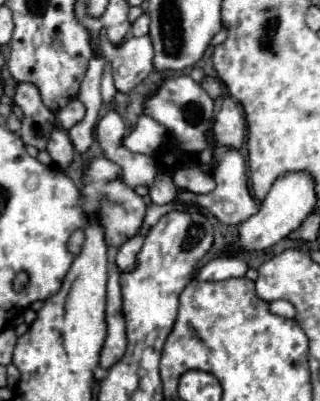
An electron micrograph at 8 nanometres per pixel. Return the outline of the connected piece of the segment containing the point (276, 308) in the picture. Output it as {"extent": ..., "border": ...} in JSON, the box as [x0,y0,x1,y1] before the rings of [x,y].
{"extent":[269,301,295,317],"border":[[[271,301],[269,311],[275,315],[281,315],[281,317],[293,317],[295,315],[295,309],[289,301]]]}

